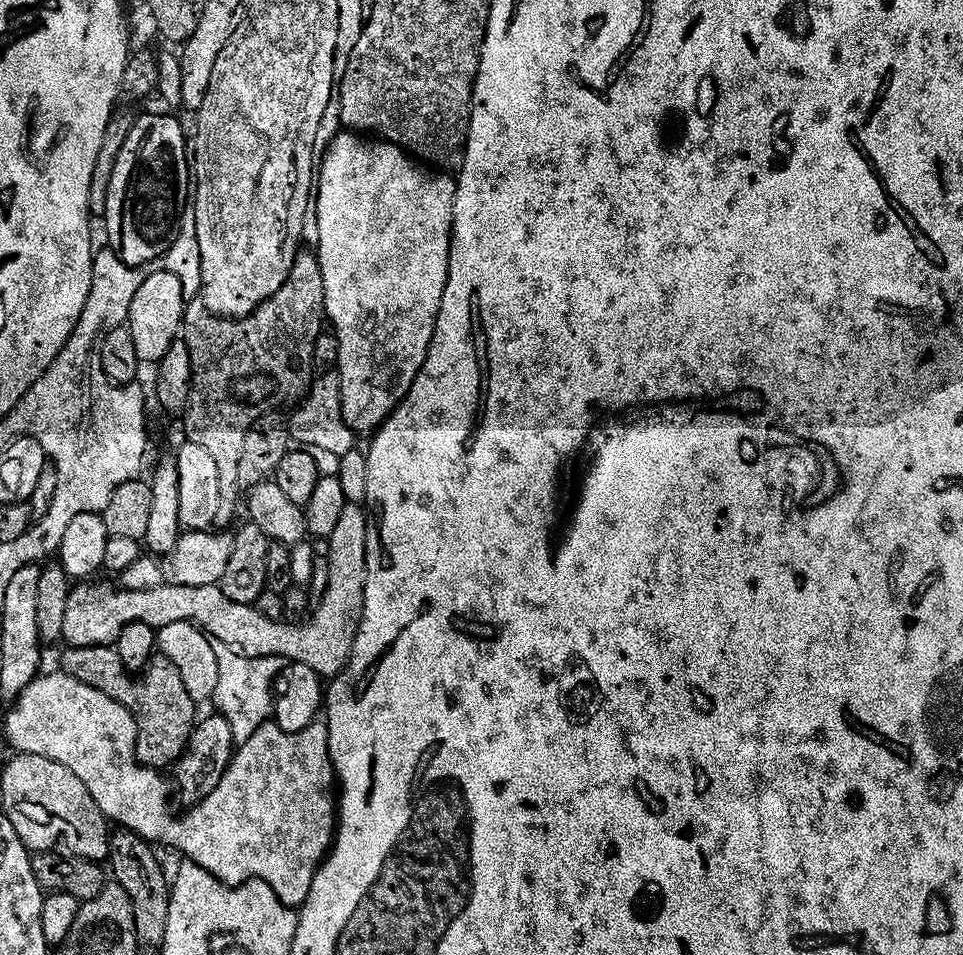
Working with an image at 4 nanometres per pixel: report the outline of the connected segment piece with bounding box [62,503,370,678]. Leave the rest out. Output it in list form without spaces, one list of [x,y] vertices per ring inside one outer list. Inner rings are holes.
[[[349,504],[342,510],[342,518],[334,529],[334,534],[328,536],[330,546],[330,578],[326,587],[325,596],[320,604],[315,605],[314,613],[304,625],[288,624],[279,620],[267,620],[251,604],[230,602],[226,594],[222,594],[219,584],[210,586],[174,586],[166,584],[158,588],[147,588],[130,592],[116,588],[103,588],[97,582],[80,582],[75,585],[66,602],[66,622],[62,625],[64,631],[63,643],[70,648],[85,648],[86,646],[102,646],[103,648],[115,645],[116,640],[134,622],[142,622],[146,626],[157,630],[166,626],[174,626],[174,622],[195,624],[203,628],[209,637],[219,647],[230,650],[236,656],[247,660],[270,658],[277,656],[288,664],[310,666],[322,678],[334,678],[350,662],[350,654],[354,650],[354,642],[358,638],[358,630],[364,613],[366,602],[366,542],[368,541],[368,525],[370,516],[361,505]]]

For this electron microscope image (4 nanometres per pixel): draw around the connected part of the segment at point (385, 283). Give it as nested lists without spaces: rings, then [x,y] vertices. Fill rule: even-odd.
[[[351,130],[341,131],[334,138],[331,152],[319,165],[314,224],[316,220],[320,231],[318,259],[324,283],[324,310],[330,324],[336,327],[336,340],[340,343],[342,418],[352,433],[372,434],[379,430],[410,394],[426,362],[450,266],[457,181],[448,176],[451,175],[429,170],[397,144],[365,138]]]

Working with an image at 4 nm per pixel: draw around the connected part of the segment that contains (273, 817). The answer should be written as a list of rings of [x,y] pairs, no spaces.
[[[63,670],[55,671],[50,673],[49,676],[47,674],[41,675],[30,686],[26,686],[26,690],[20,695],[19,700],[15,701],[13,708],[16,709],[8,716],[8,740],[16,747],[17,753],[50,758],[50,762],[58,762],[62,766],[66,766],[66,770],[70,770],[70,774],[75,774],[81,780],[82,786],[86,786],[86,790],[90,790],[90,798],[94,798],[98,810],[102,810],[104,819],[113,825],[120,824],[116,826],[138,834],[143,840],[155,842],[157,845],[165,844],[166,847],[181,852],[185,861],[202,866],[202,870],[206,870],[224,884],[239,886],[245,884],[248,880],[261,880],[266,882],[266,886],[270,886],[270,890],[274,890],[274,894],[278,894],[278,898],[287,908],[299,910],[304,907],[306,898],[310,898],[310,890],[314,886],[316,871],[320,869],[328,853],[332,851],[338,827],[338,781],[336,779],[336,768],[330,758],[330,738],[328,737],[327,723],[317,722],[298,734],[286,734],[276,723],[265,722],[245,744],[237,747],[236,754],[232,757],[232,765],[226,770],[222,782],[218,782],[218,790],[214,790],[214,794],[207,796],[204,801],[195,805],[191,810],[185,811],[188,812],[185,816],[175,816],[172,813],[172,804],[168,801],[169,781],[167,784],[160,777],[163,775],[157,769],[145,768],[136,759],[136,717],[130,714],[130,710],[123,708],[119,702],[107,696],[102,690],[94,690],[94,686],[86,686],[86,682],[78,682],[78,678],[70,678]]]

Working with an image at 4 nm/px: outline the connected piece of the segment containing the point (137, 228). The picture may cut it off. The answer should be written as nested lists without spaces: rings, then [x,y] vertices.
[[[140,116],[136,125],[130,130],[130,138],[126,138],[126,146],[122,146],[122,154],[118,154],[118,166],[114,166],[114,178],[110,178],[110,194],[106,198],[106,210],[102,223],[108,227],[108,240],[111,250],[116,252],[118,258],[130,268],[142,268],[155,259],[162,258],[174,246],[180,234],[180,220],[184,211],[190,206],[190,197],[194,192],[194,168],[190,163],[190,140],[184,137],[184,128],[172,116]]]

